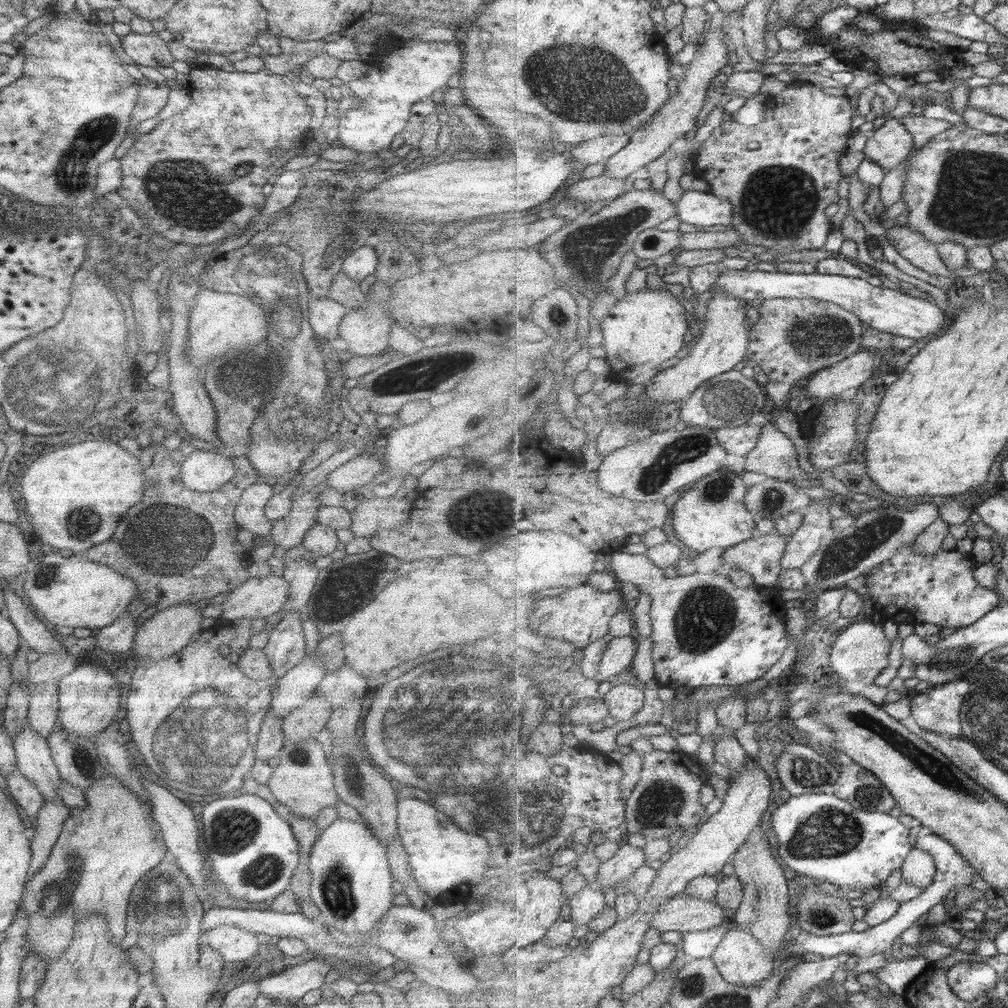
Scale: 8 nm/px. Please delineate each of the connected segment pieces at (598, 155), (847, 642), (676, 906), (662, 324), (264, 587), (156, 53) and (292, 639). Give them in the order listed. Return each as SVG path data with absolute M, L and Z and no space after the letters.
M603 136L595 139L588 139L588 142L574 145L570 147L571 157L578 162L586 164L597 164L597 162L605 162L618 152L621 152L630 143L631 136Z
M854 620L840 632L831 646L830 664L832 670L842 681L857 681L873 684L876 678L890 665L891 639L885 632L884 620L877 623L871 620Z
M683 892L660 906L651 919L650 928L680 933L709 931L713 926L723 924L727 916L731 917L731 913L719 906L716 900L695 898Z
M667 288L661 291L647 289L636 294L626 294L611 309L600 326L603 330L602 347L606 351L605 360L609 363L617 380L626 384L649 384L651 378L658 377L661 366L679 354L686 345L685 334L689 330L687 312Z
M277 573L249 576L225 594L220 616L223 621L265 619L285 607L288 584Z
M152 31L149 34L135 34L130 32L120 37L121 48L134 64L139 67L157 68L157 66L169 66L173 61L166 43L163 42L157 33Z
M287 611L276 626L268 630L268 639L262 651L275 679L281 678L305 656L301 632L303 618L302 613Z

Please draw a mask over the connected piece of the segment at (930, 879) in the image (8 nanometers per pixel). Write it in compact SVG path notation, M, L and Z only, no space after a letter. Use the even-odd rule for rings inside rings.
M917 848L909 853L905 865L900 870L902 871L902 878L923 888L927 888L934 883L937 872L933 855Z

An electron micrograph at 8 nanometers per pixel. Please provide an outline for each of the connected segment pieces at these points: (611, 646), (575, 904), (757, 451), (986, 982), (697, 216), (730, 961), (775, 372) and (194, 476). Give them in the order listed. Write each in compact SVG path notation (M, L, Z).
M635 636L613 637L604 652L595 680L605 682L615 674L631 669L637 649L638 641Z
M587 886L578 892L569 902L571 920L585 925L597 918L605 905L605 893L594 887Z
M772 416L766 417L757 446L748 454L744 471L765 473L787 482L795 482L807 490L819 488L821 481L806 479L808 474L799 466L799 454L791 439L776 427Z
M981 959L957 963L948 972L948 983L953 993L963 1001L977 1001L1000 981L999 971Z
M684 189L681 198L675 202L681 223L703 226L729 226L733 224L733 205L711 192Z
M741 928L729 929L711 957L716 961L717 968L720 969L725 980L731 984L747 985L748 987L763 983L768 978L775 976L772 972L779 963L775 957L775 951L765 947L753 934Z
M770 299L757 309L760 317L750 328L746 359L753 360L768 376L764 388L775 404L775 412L787 408L794 386L864 349L863 321L837 304L816 299Z
M202 445L182 460L181 484L195 492L213 492L222 487L235 472L232 459L221 457L213 448L205 450Z

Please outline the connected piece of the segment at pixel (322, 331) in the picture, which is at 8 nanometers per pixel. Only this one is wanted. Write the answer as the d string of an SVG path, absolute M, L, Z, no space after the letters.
M311 296L307 304L310 329L320 342L330 342L338 336L337 327L343 314L343 307L329 298L315 299Z

